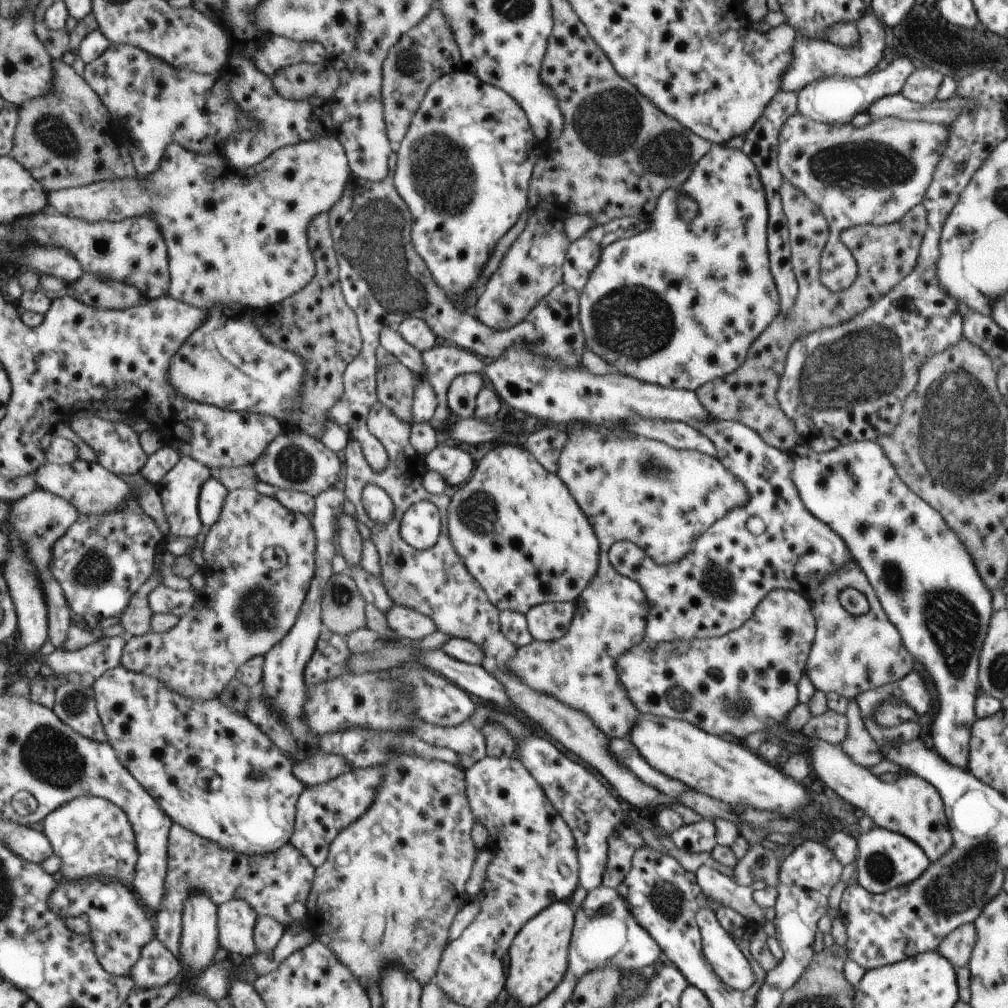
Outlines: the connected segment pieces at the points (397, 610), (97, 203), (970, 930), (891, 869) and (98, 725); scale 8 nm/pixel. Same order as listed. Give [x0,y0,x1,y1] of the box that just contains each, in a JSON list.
[[385,605,437,640],[49,133,354,309],[938,923,976,969],[854,827,931,894],[55,682,110,742]]

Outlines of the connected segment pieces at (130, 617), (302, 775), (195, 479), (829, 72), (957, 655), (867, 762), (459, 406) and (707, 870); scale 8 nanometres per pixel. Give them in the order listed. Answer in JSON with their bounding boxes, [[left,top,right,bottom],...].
[[121,568,163,635],[295,752,351,786],[159,456,213,538],[783,10,886,92],[796,440,992,770],[841,698,886,768],[447,372,482,419],[696,864,765,926]]

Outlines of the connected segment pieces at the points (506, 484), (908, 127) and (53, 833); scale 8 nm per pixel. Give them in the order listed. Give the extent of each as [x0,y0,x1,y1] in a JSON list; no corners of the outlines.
[[448,443,600,615],[778,113,948,293],[40,796,139,882]]

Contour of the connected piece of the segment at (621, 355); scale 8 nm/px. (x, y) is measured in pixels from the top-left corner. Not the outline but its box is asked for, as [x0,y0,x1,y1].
[579,145,780,391]

